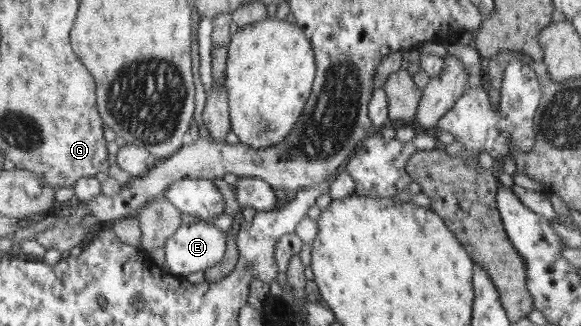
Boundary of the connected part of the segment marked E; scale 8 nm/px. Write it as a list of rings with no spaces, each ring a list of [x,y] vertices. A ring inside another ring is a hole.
[[[195,221],[194,224],[182,224],[169,241],[163,247],[166,252],[166,265],[170,269],[170,274],[181,276],[182,278],[195,274],[195,272],[206,272],[223,261],[228,250],[228,236],[217,226],[203,221]]]

